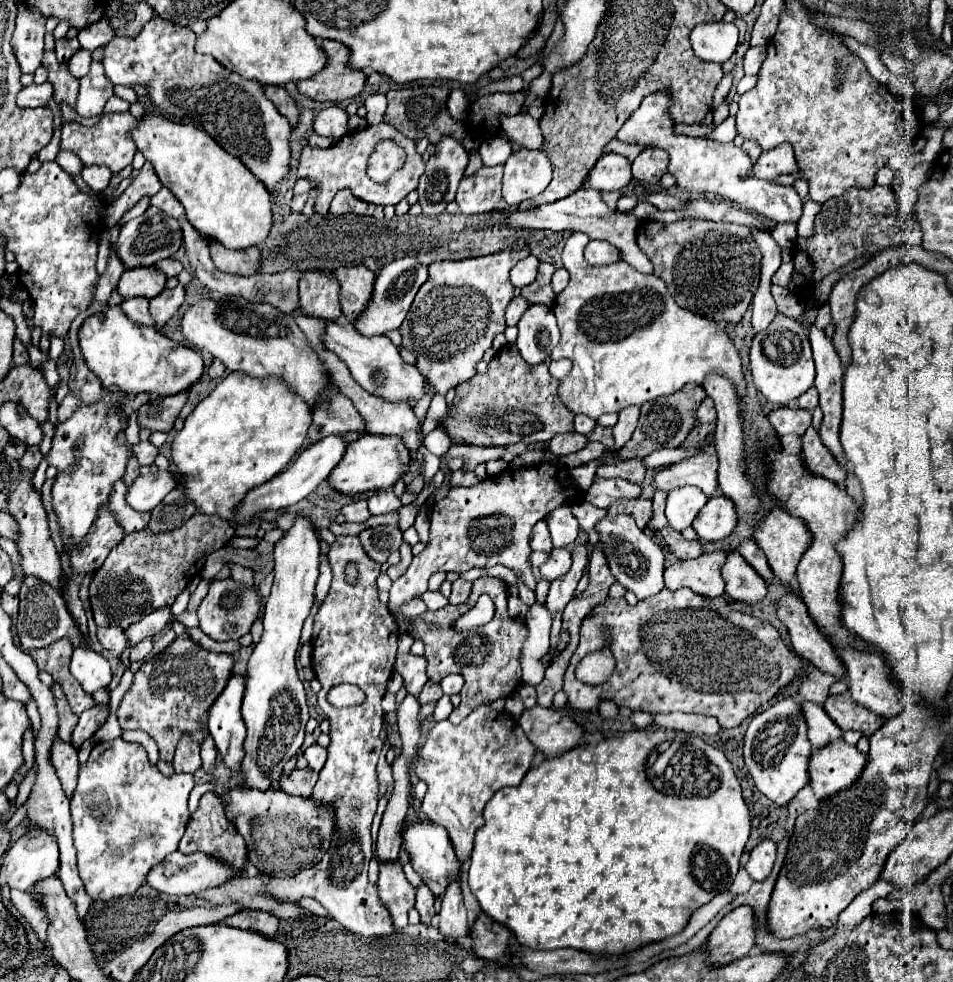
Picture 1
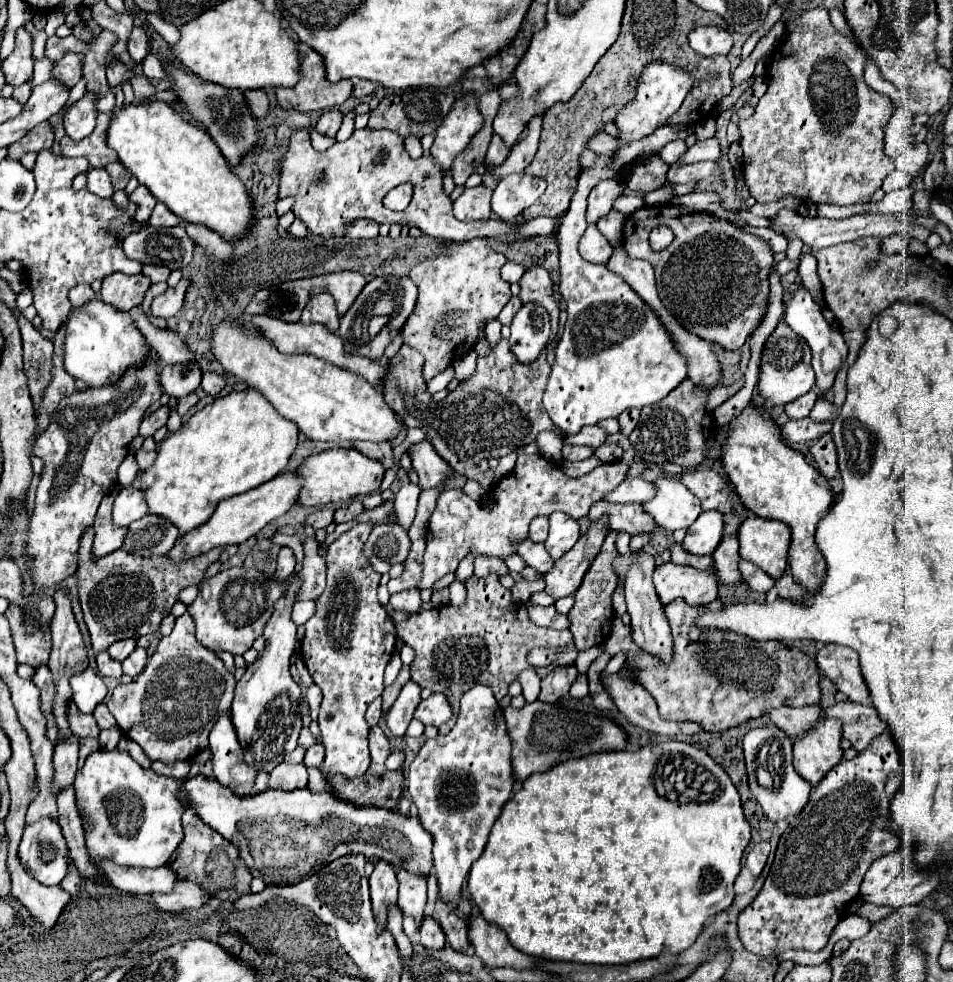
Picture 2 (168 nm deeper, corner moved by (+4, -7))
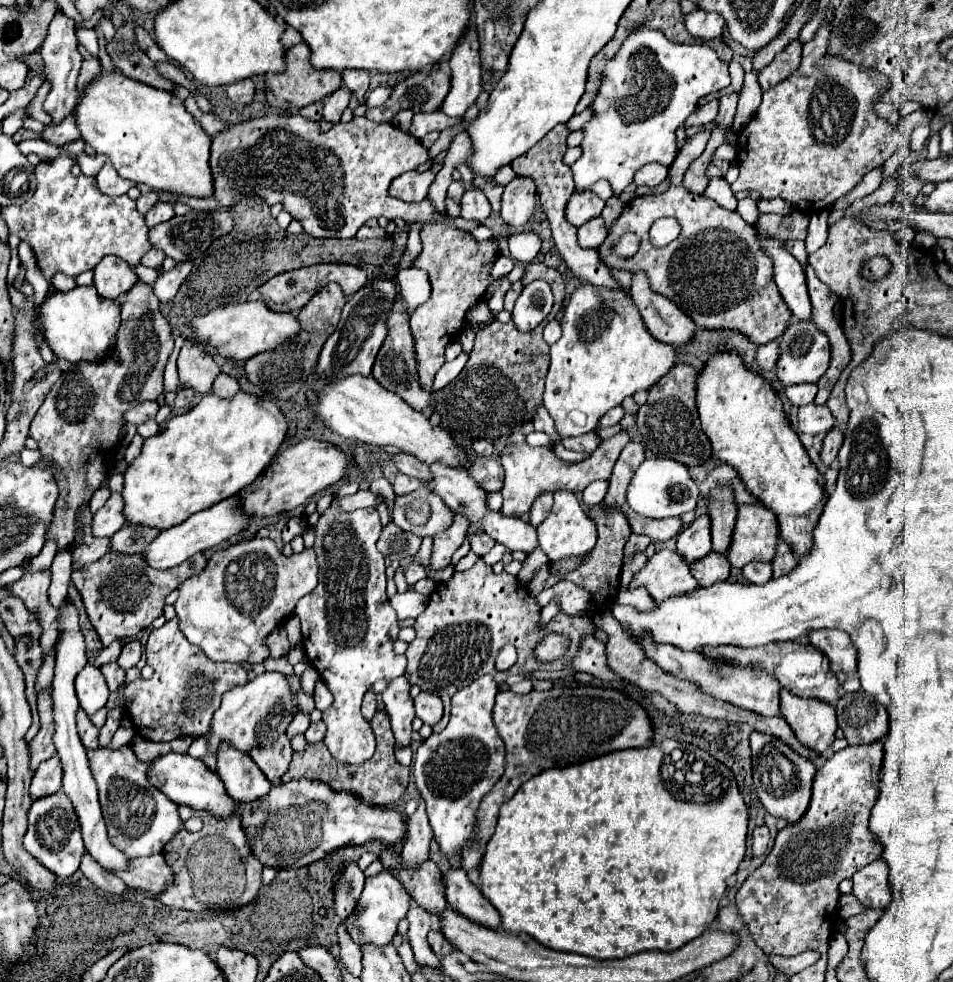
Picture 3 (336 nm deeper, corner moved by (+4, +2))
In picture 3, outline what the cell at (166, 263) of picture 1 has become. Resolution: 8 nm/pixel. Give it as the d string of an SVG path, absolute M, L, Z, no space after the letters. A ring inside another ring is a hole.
M150 249L150 251L142 257L142 265L152 267L152 269L158 269L158 267L162 265L164 257L166 257L166 255L164 255L162 251L158 251L158 249Z

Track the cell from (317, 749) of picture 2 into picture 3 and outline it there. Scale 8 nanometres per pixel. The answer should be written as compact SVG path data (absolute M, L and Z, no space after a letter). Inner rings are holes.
M320 721L320 723L312 723L308 727L308 731L304 733L304 737L308 743L316 743L316 741L324 739L324 733L326 733L326 727L324 727L324 721Z

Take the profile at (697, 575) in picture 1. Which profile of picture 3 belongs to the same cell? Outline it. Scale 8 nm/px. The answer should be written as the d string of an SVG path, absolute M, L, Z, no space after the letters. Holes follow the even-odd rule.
M662 549L648 559L646 567L636 573L630 589L636 585L646 585L648 593L658 603L668 597L678 597L678 593L692 593L692 589L698 587L690 573L690 565L668 549Z

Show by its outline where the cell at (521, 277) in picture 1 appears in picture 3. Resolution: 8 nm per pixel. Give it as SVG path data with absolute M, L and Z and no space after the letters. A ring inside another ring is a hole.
M500 255L498 257L498 261L494 263L494 269L492 269L492 279L496 279L498 275L502 275L502 273L510 273L514 269L514 261L510 259L510 257L505 257Z

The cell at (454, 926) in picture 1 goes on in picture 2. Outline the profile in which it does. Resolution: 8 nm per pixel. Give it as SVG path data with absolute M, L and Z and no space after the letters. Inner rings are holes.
M476 684L460 700L460 714L446 736L426 740L408 770L408 790L418 808L418 820L434 838L434 868L440 896L456 902L470 866L480 858L492 824L512 796L512 746L502 708L488 686Z

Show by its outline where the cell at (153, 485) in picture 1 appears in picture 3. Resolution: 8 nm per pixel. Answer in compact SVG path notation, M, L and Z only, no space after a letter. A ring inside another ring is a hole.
M112 493L102 509L94 513L92 531L96 537L112 537L120 527L124 527L124 499L120 493Z

